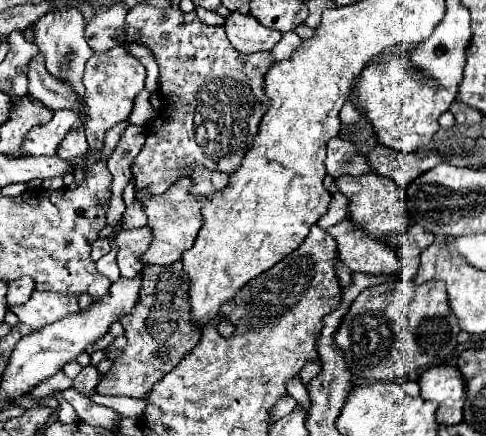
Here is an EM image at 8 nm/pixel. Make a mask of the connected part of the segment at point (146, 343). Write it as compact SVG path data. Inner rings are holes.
M173 262L169 266L145 266L139 300L131 316L123 316L119 322L125 326L127 344L121 358L113 362L107 376L97 386L97 392L107 396L131 396L147 400L153 386L165 374L169 374L169 370L177 366L181 358L187 356L199 342L197 332L193 332L193 324L189 324L189 300L183 264Z

